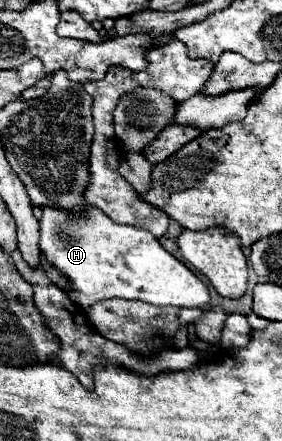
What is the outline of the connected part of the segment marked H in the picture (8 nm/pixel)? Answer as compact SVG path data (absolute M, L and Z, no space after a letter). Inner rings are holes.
M42 206L40 220L40 252L46 262L62 272L70 286L66 288L68 298L78 304L82 310L88 310L98 300L108 298L126 298L126 300L142 300L154 306L178 306L178 308L208 308L210 290L208 286L192 274L180 260L172 258L170 252L162 248L162 244L148 230L138 226L126 226L112 222L102 210L94 206L84 206L82 210L66 210L54 206Z

